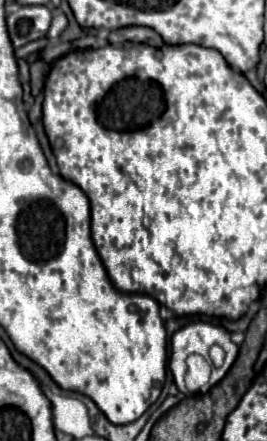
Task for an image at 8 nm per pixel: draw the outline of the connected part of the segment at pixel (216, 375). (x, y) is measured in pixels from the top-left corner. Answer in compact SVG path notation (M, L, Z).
M200 320L200 322L186 324L184 328L180 328L172 336L170 370L174 374L174 382L176 382L178 390L182 394L188 394L186 392L186 386L184 386L186 358L190 354L200 354L200 356L208 358L208 350L214 344L218 344L220 348L226 348L226 358L224 358L224 364L220 368L212 366L212 378L206 384L206 388L210 388L216 382L220 382L226 376L226 372L230 370L230 366L236 360L236 356L238 356L238 346L232 342L232 334L226 328L222 328L222 326L214 326L214 324L208 324L208 322L202 322Z

